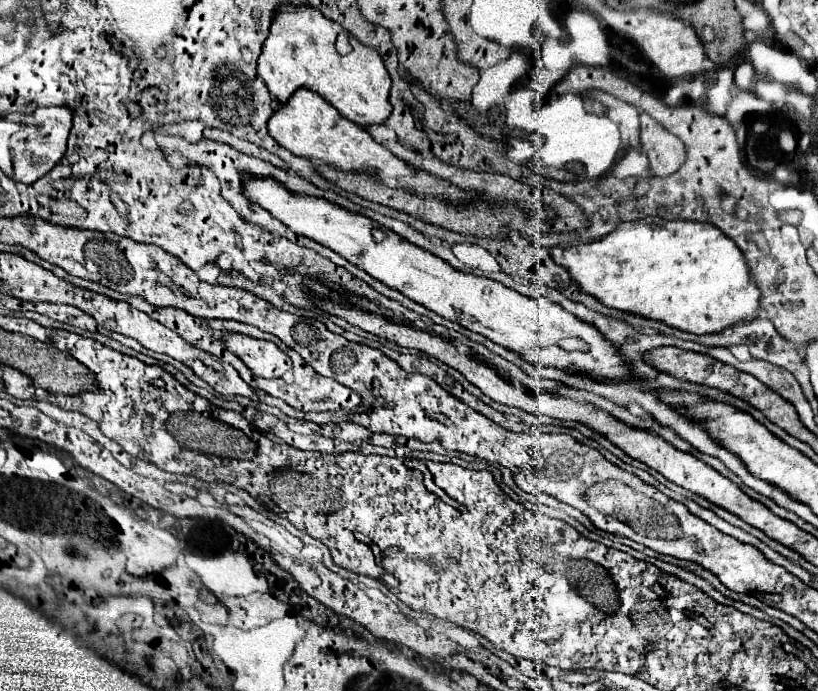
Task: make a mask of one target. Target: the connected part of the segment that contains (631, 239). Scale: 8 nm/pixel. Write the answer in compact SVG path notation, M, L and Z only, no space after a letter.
M644 219L630 223L620 221L612 233L600 239L566 247L556 245L550 247L550 255L554 263L562 265L570 273L572 281L584 293L590 293L606 307L664 321L670 327L678 327L696 335L722 331L722 327L734 325L740 319L754 319L758 315L756 309L760 291L748 273L746 259L736 243L710 223L674 219L666 221L664 227L648 227Z

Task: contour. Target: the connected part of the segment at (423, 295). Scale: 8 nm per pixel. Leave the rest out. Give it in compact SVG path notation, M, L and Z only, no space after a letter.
M240 173L240 179L244 197L266 209L272 217L282 221L294 233L306 235L330 247L350 263L386 283L388 287L402 291L406 297L422 303L424 307L436 311L450 321L468 327L470 331L492 339L494 343L518 351L530 363L538 367L566 367L602 379L628 377L630 365L624 363L624 359L618 355L618 349L610 341L606 341L594 325L580 321L558 303L552 303L548 299L524 297L492 279L456 271L440 257L434 257L430 251L412 245L394 231L386 231L386 239L378 241L372 229L380 229L380 225L366 215L348 211L322 197L288 191L280 181L272 177Z

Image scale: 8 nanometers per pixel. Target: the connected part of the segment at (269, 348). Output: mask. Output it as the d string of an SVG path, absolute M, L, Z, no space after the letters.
M224 333L222 343L228 351L236 353L258 377L282 377L288 369L292 369L290 357L270 341L244 333Z

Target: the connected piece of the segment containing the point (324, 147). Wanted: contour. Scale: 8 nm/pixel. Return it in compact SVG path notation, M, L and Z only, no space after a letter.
M306 87L294 91L286 103L276 105L272 117L268 119L268 133L282 147L296 153L298 157L320 159L324 163L336 165L342 171L364 169L372 175L378 175L380 181L384 181L390 187L404 187L412 193L436 195L436 197L456 201L456 203L474 197L474 193L466 193L462 189L456 189L450 183L436 179L424 171L414 171L404 161L394 157L388 149L384 149L380 143L376 143L374 137L366 129L360 129L354 121L344 119L334 105L330 105L326 99L322 99L318 93L314 93Z

